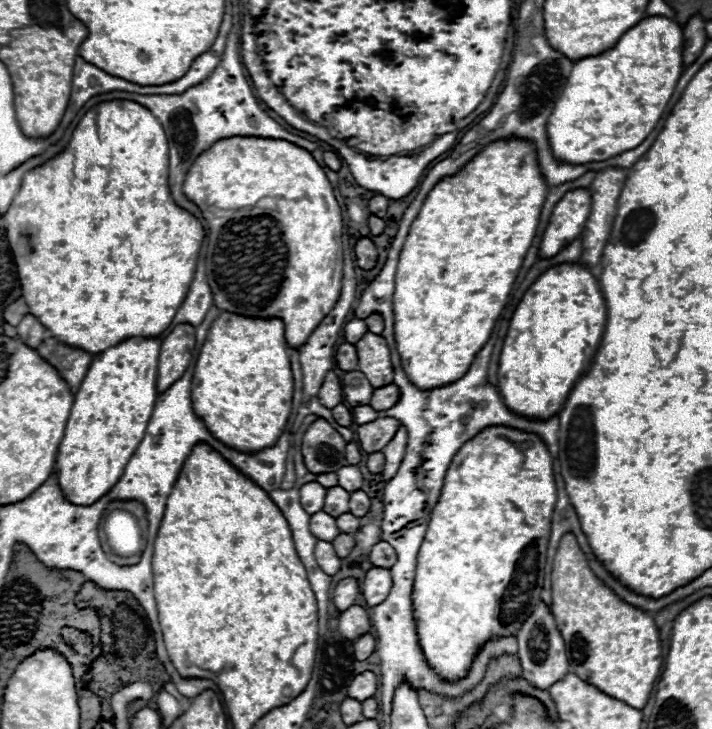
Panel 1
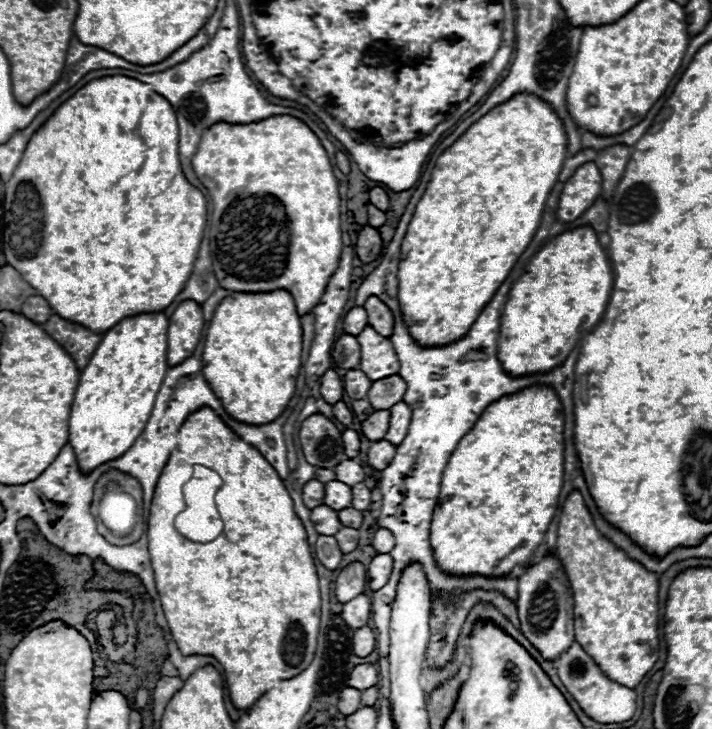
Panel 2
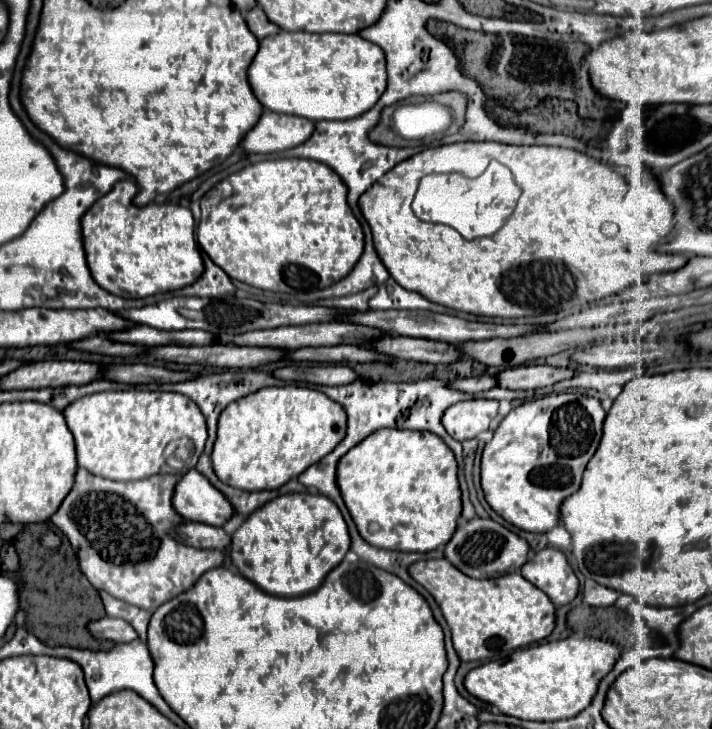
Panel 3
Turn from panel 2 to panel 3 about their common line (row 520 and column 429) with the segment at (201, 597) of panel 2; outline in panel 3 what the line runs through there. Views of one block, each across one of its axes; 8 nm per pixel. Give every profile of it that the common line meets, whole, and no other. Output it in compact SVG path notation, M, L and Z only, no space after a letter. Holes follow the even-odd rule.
M456 142L456 144L448 144L448 146L438 146L438 148L426 148L414 156L410 156L408 160L396 164L396 168L388 170L376 184L372 184L372 188L368 188L368 192L364 192L364 196L360 196L358 206L362 210L362 216L366 218L370 230L372 230L372 240L374 240L374 248L376 254L380 256L382 264L388 268L390 276L402 286L408 288L412 292L420 292L420 296L424 296L426 300L432 300L436 304L444 304L446 308L458 310L458 312L468 312L468 314L476 314L476 316L500 316L500 318L520 318L520 316L540 316L540 314L556 314L562 310L570 310L594 300L600 300L604 296L616 294L628 286L632 286L636 282L636 278L646 278L652 272L672 272L680 266L684 266L686 256L682 254L660 254L656 252L656 248L664 242L670 240L672 234L672 226L674 226L674 218L672 218L672 206L668 202L668 198L662 194L656 178L644 170L644 184L646 184L646 204L644 204L644 216L640 216L640 222L632 216L628 216L624 198L628 194L628 182L624 176L616 174L608 164L602 164L586 154L578 154L576 150L568 150L568 148L554 148L554 146L508 146L508 144L498 144L498 142ZM488 160L498 160L504 166L510 168L516 184L522 188L522 196L518 198L518 204L512 212L512 216L504 222L504 226L494 234L494 236L486 236L486 238L476 238L476 240L464 240L456 230L452 230L450 226L442 226L442 224L428 224L422 222L414 216L412 212L412 200L414 194L418 190L418 182L422 176L426 174L452 174L452 172L462 172L466 176L478 176L478 172L482 172L488 166Z

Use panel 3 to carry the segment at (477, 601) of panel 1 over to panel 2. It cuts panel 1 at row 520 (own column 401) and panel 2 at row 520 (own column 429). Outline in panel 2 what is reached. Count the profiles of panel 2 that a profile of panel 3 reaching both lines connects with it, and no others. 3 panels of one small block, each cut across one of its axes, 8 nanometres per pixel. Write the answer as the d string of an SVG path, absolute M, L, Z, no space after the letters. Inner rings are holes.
M526 388L518 394L492 402L478 418L476 426L460 440L450 456L434 510L430 540L436 564L454 576L510 576L516 566L530 566L534 552L542 544L552 522L564 476L564 414L552 388Z

